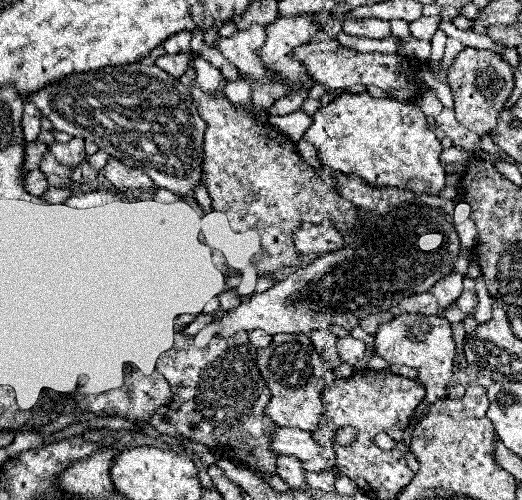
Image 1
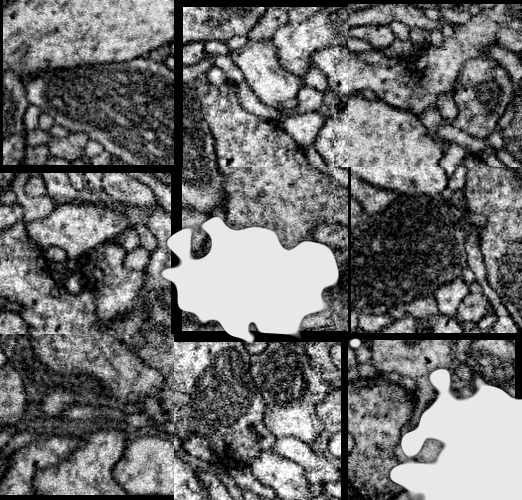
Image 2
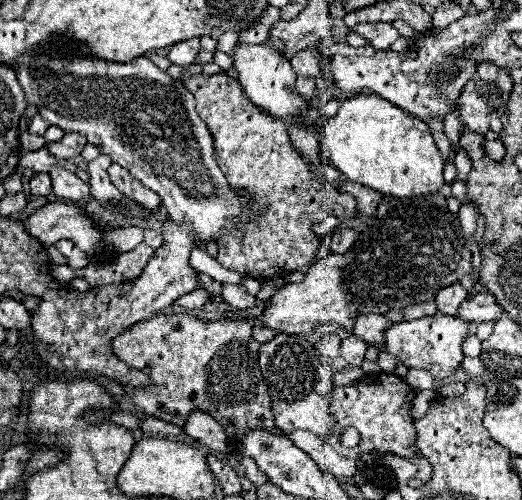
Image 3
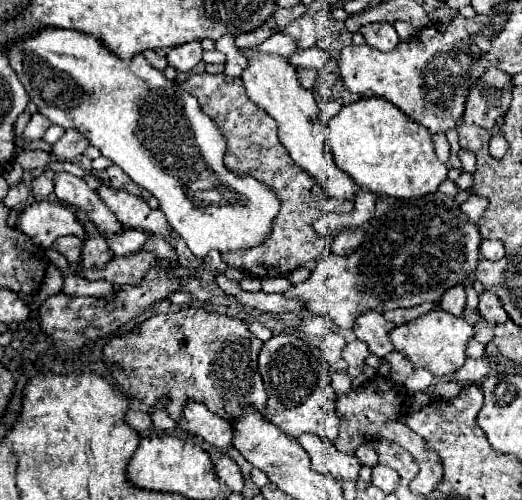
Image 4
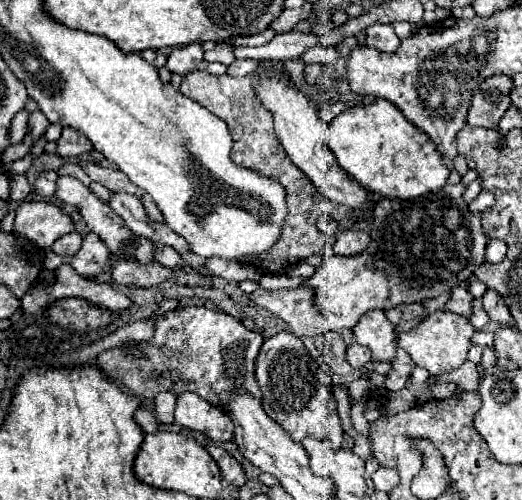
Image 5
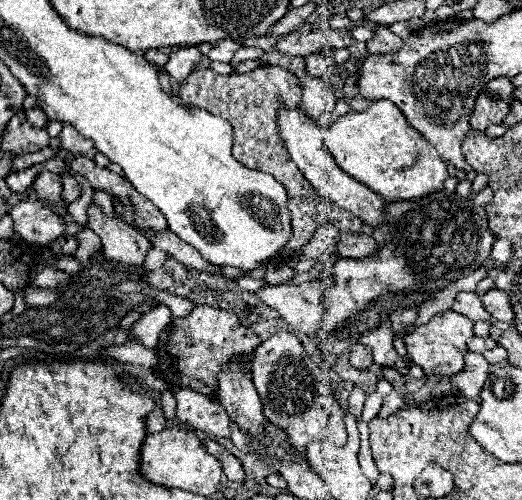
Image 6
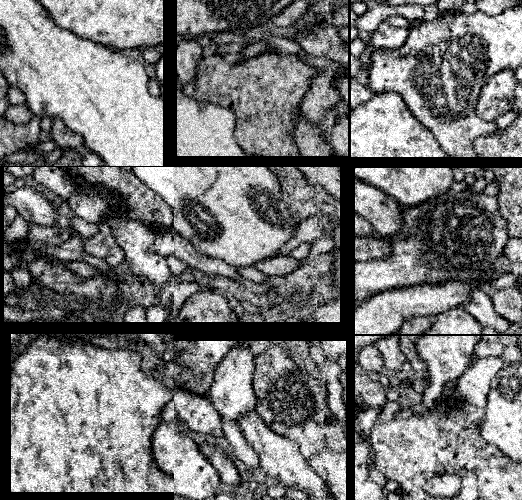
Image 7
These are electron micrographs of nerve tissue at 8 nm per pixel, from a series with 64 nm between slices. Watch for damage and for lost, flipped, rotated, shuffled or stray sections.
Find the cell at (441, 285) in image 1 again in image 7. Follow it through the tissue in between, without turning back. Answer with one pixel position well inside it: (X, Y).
(482, 308)

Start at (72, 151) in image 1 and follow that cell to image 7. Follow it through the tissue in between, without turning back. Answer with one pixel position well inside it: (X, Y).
(62, 137)

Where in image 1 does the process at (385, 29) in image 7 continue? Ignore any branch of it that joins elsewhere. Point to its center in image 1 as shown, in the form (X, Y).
(374, 28)

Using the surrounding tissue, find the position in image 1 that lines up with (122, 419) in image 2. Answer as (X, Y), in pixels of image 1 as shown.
(123, 424)

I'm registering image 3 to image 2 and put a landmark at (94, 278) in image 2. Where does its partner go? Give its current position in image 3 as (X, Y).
(97, 273)

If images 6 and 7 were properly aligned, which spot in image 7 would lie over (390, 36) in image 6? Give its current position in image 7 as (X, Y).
(392, 26)

